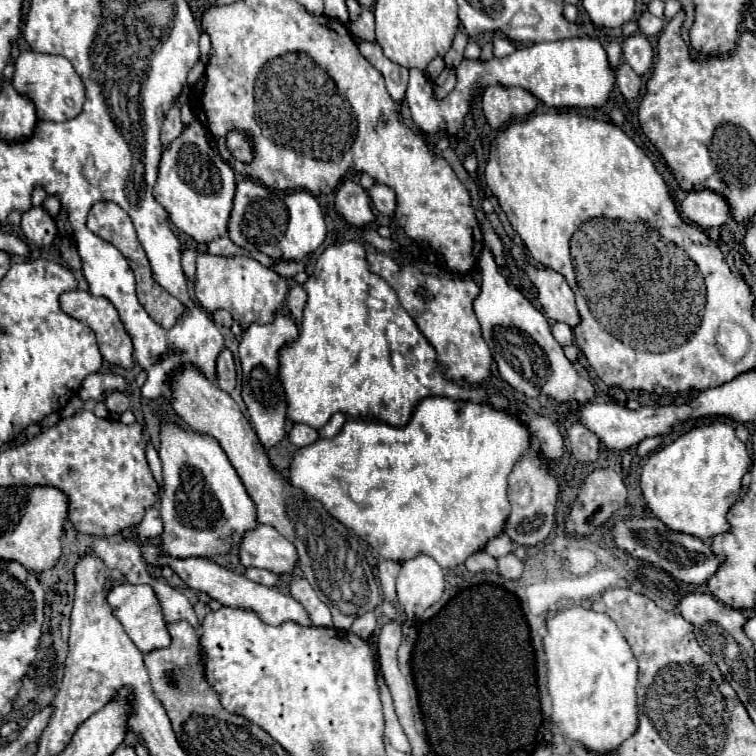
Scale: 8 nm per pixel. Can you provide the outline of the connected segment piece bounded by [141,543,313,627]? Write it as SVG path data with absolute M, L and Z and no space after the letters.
M155 543L143 545L141 553L143 553L145 561L151 563L151 565L159 565L159 567L169 565L191 589L207 593L211 599L219 601L225 607L253 611L267 625L281 625L281 623L287 623L287 621L293 621L293 623L305 625L305 627L313 625L311 619L309 619L309 613L305 611L305 607L299 601L295 601L291 595L287 595L287 593L283 593L283 591L279 591L275 587L265 587L261 583L253 583L247 577L237 575L237 573L233 573L227 567L219 567L217 563L211 563L207 559L199 559L199 557L193 557L193 559L171 559L171 557L165 557L165 555L161 555L159 545L155 545Z

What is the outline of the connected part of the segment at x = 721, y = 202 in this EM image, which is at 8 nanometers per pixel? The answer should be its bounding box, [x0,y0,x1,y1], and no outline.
[681,189,731,229]

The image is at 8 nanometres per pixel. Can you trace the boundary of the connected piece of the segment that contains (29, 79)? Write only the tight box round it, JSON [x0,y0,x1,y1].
[11,49,85,121]

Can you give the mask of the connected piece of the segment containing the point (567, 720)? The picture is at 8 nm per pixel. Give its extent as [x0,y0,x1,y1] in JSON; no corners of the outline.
[543,607,637,751]

